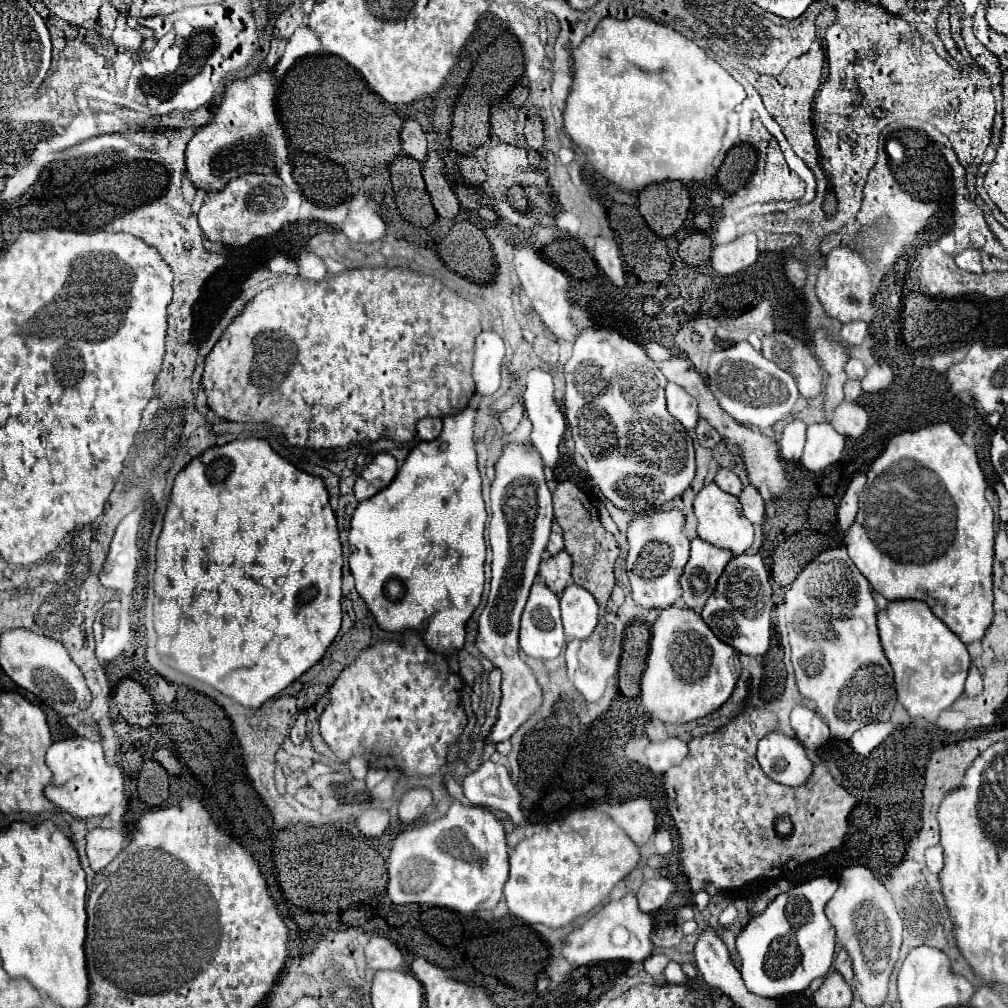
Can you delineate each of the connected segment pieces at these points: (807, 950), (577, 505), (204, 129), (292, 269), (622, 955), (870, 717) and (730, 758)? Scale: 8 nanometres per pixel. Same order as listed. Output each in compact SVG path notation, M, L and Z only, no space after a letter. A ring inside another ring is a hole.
M823 876L813 878L787 894L779 894L761 916L749 920L737 936L737 950L741 956L741 974L751 992L771 998L799 994L815 978L829 972L835 952L835 928L823 908L835 890L837 882Z
M567 480L557 484L553 492L553 508L555 508L555 520L563 528L565 552L569 552L569 556L573 558L573 582L589 590L595 596L599 608L605 610L615 584L613 564L619 556L619 546L615 542L615 536L601 526L599 512L595 504L589 500L589 496Z
M257 70L251 76L243 78L243 80L233 80L231 84L225 86L223 92L223 100L217 106L213 118L209 124L201 126L197 130L197 134L191 138L191 142L187 144L187 174L193 180L193 184L197 188L203 190L217 190L217 180L225 186L229 180L239 178L243 174L255 172L255 174L277 174L279 168L289 160L289 152L287 152L287 140L285 140L285 130L281 128L279 116L275 112L275 96L277 96L277 84L279 78L273 78L273 70Z
M275 256L269 262L269 270L273 270L275 274L287 274L287 276L297 276L297 266L293 260L285 258L285 256Z
M625 894L619 900L611 900L605 904L595 916L591 916L581 928L569 932L563 940L561 954L573 966L587 966L603 960L631 960L643 962L651 956L653 944L649 940L653 922L649 914L643 914L637 906L637 898L633 894Z
M842 542L841 546L821 552L815 560L811 560L811 564L805 566L805 570L795 578L795 582L790 585L788 591L785 593L784 601L777 607L776 614L778 622L775 630L780 636L782 648L789 648L789 658L791 658L793 664L799 692L801 692L805 698L809 698L809 700L815 702L817 710L819 710L821 716L827 720L833 738L847 740L847 738L851 738L859 728L863 728L863 726L867 726L867 724L881 722L881 720L889 720L889 716L891 716L891 712L893 712L893 706L895 706L895 702L897 702L897 696L895 696L895 684L893 684L893 670L891 670L891 664L887 662L887 658L885 658L885 654L883 654L881 640L879 640L879 632L877 632L877 606L875 606L873 596L871 596L871 584L869 584L869 580L867 580L867 578L857 570L857 566L849 560L844 542ZM827 616L829 616L829 622L823 622L823 618L827 618ZM821 622L823 622L823 632L819 632L819 624L821 624Z
M747 706L717 732L705 734L701 738L693 738L689 742L687 758L679 766L673 766L663 774L667 810L679 830L681 864L689 878L693 894L705 888L705 892L713 896L719 890L741 888L743 884L753 882L757 878L784 878L789 870L789 864L803 864L815 860L843 844L845 834L849 830L847 818L857 804L855 798L843 786L835 784L831 772L825 766L815 766L809 784L803 784L801 788L789 788L769 780L761 770L755 752L757 752L757 742L765 734L771 734L775 730L777 730L775 714ZM779 816L787 816L793 822L793 834L787 838L777 836L775 832L775 820Z

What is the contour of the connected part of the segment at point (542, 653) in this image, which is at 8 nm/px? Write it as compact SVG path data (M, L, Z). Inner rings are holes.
M535 582L531 588L531 594L529 594L527 606L523 610L523 618L521 618L519 644L527 656L541 658L541 660L553 660L563 652L565 634L563 634L563 624L561 624L559 598L543 582Z

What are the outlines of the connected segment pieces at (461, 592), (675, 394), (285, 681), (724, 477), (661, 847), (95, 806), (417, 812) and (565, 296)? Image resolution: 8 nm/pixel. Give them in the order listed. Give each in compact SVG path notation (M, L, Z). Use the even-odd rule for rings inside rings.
M465 408L453 416L445 416L443 418L443 430L441 434L431 440L431 442L419 442L409 456L405 458L403 466L399 468L395 480L381 490L377 496L359 502L353 520L351 520L351 530L349 530L349 546L351 546L351 556L349 556L349 568L351 574L355 578L355 588L359 592L359 596L363 598L363 602L367 604L369 612L375 616L375 622L379 624L381 630L385 632L405 632L405 630L415 630L419 632L421 640L425 642L425 646L433 652L439 654L453 654L459 652L463 648L465 642L465 624L471 618L471 614L477 610L477 606L481 604L481 596L483 596L483 564L485 564L485 540L483 540L483 530L485 530L485 520L487 520L487 512L485 512L485 504L481 498L481 476L477 470L477 454L475 454L475 446L473 446L473 418L475 418L475 410Z
M667 384L667 410L689 432L697 426L697 420L699 420L697 402L689 394L685 394L683 388L677 388L677 384Z
M245 438L233 440L225 446L207 448L201 456L193 458L175 478L171 500L167 504L165 522L161 536L157 540L157 568L153 576L153 628L155 628L155 650L161 660L193 676L221 694L233 698L235 702L247 708L259 708L265 700L279 694L293 680L297 680L305 670L315 666L329 644L335 640L341 628L341 568L343 568L343 548L337 530L337 518L329 504L329 492L325 482L319 476L311 476L291 462L281 458L267 440L263 438Z
M719 468L717 474L715 474L715 482L719 484L721 490L731 492L733 496L739 496L741 490L743 490L739 476L733 470L729 470L729 468Z
M660 828L655 836L655 846L659 853L669 853L673 849L671 833L665 828Z
M69 738L55 742L47 750L47 766L51 768L53 778L45 788L45 796L57 808L73 814L75 818L87 820L93 816L105 816L125 800L123 774L117 766L105 762L99 742L89 742L87 738Z
M413 788L407 794L403 794L399 804L399 818L403 822L413 822L419 818L425 808L431 806L431 790L429 788Z
M517 246L515 248L515 270L519 274L519 280L523 284L523 290L527 292L535 312L543 320L545 328L551 332L553 338L565 340L565 342L575 342L579 330L571 318L571 298L569 298L569 278L559 270L557 266L549 264L539 256L537 250L531 246Z

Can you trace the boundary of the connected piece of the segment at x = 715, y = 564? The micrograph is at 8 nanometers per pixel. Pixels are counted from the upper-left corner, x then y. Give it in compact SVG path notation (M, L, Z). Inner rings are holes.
M699 538L691 540L691 556L681 576L683 602L687 608L699 610L705 606L729 560L729 552L721 552L721 548L713 548Z

